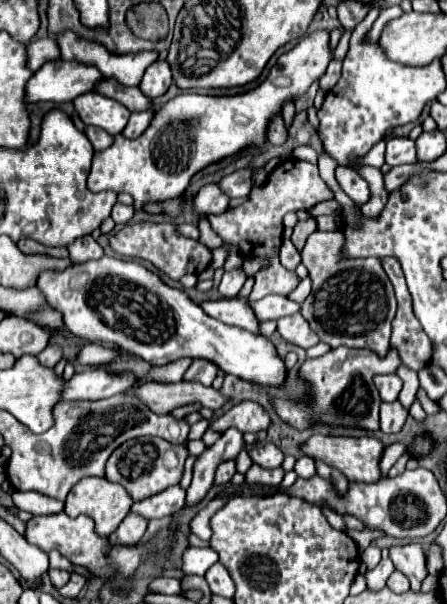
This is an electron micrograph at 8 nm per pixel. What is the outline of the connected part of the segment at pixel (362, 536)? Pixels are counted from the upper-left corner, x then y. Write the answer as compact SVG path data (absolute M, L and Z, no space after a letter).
M348 529L346 533L356 541L356 545L358 545L360 549L366 549L372 539L378 539L378 537L384 535L382 531L372 531L372 529L364 529L364 531L352 531L352 529Z

